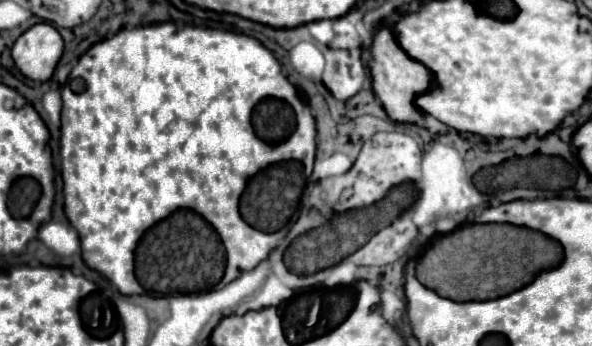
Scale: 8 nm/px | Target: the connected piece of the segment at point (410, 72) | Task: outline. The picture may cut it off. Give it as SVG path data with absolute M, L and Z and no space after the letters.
M381 27L377 31L377 35L373 39L373 45L371 45L371 59L369 59L367 65L369 65L371 77L373 77L375 95L383 103L387 115L393 121L399 121L399 123L415 123L415 125L423 127L425 125L425 113L415 105L415 99L431 89L431 85L433 85L431 71L423 63L411 59L399 47L395 35L387 27Z

